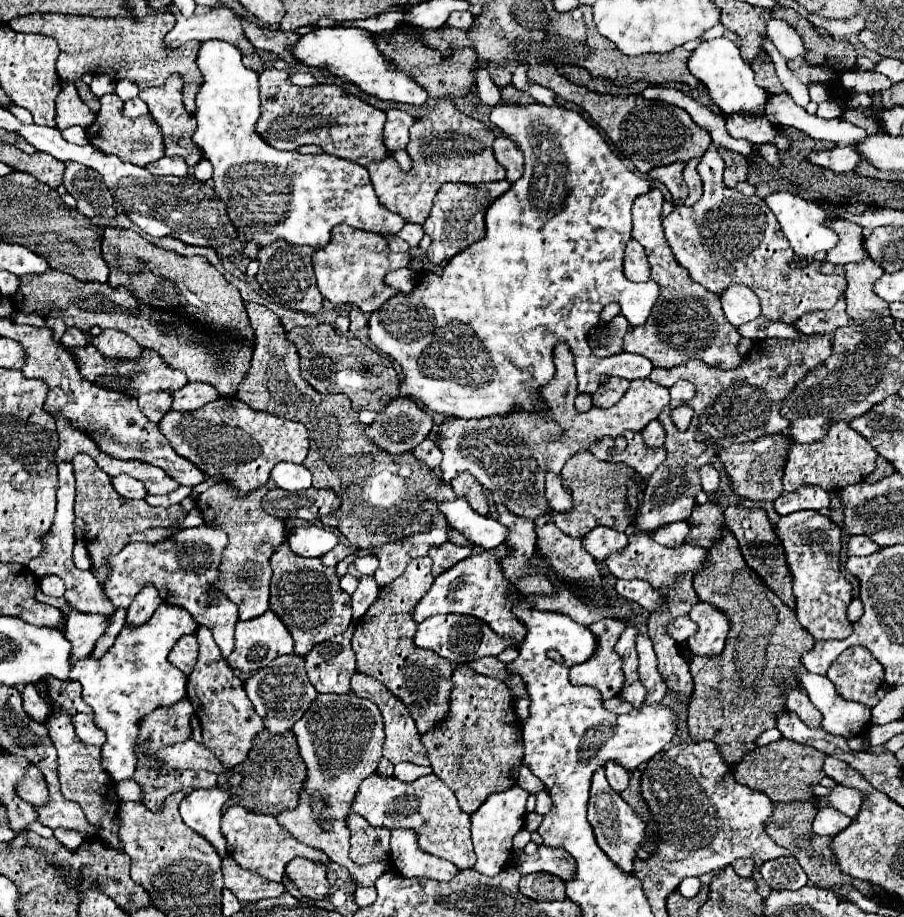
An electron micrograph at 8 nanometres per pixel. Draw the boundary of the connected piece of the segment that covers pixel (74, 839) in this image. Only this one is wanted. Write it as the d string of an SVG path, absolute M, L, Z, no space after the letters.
M55 828L53 830L53 836L63 844L63 846L67 846L67 848L71 848L71 850L75 850L79 844L83 844L83 836L79 834L79 832L75 832L75 830L65 830L65 828Z

